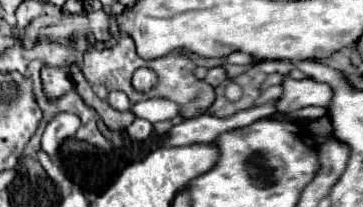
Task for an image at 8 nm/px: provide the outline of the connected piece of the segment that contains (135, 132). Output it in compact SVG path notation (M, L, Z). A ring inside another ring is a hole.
M135 119L135 121L127 127L127 133L129 133L133 139L137 139L137 141L149 139L149 137L151 137L151 131L153 131L153 127L151 127L151 123L149 123L147 119Z

